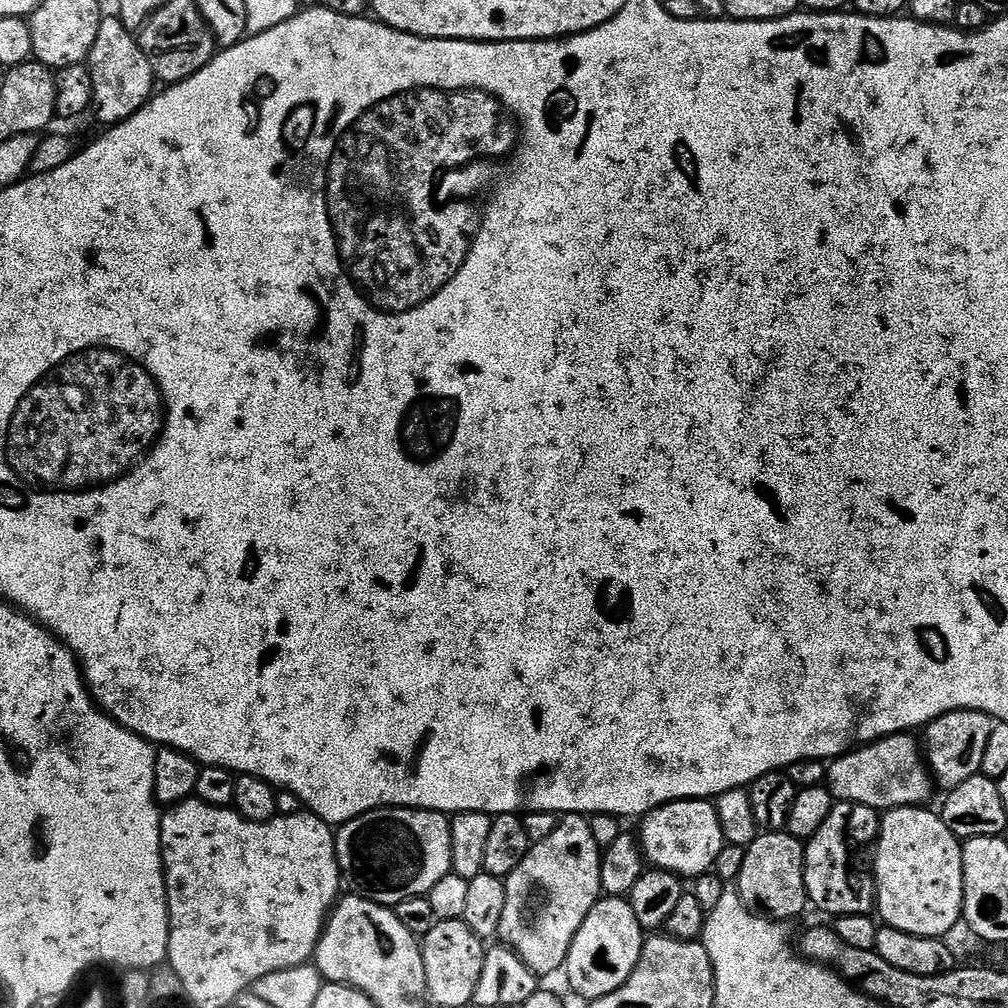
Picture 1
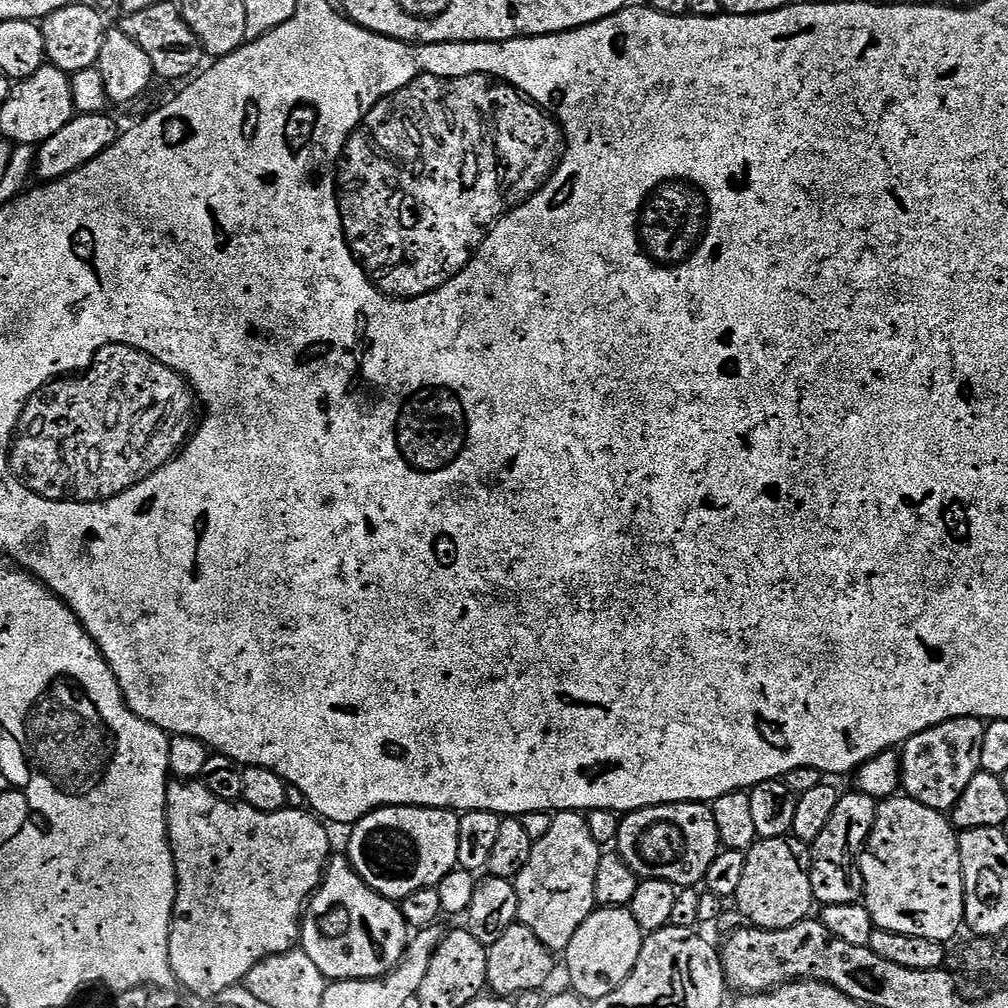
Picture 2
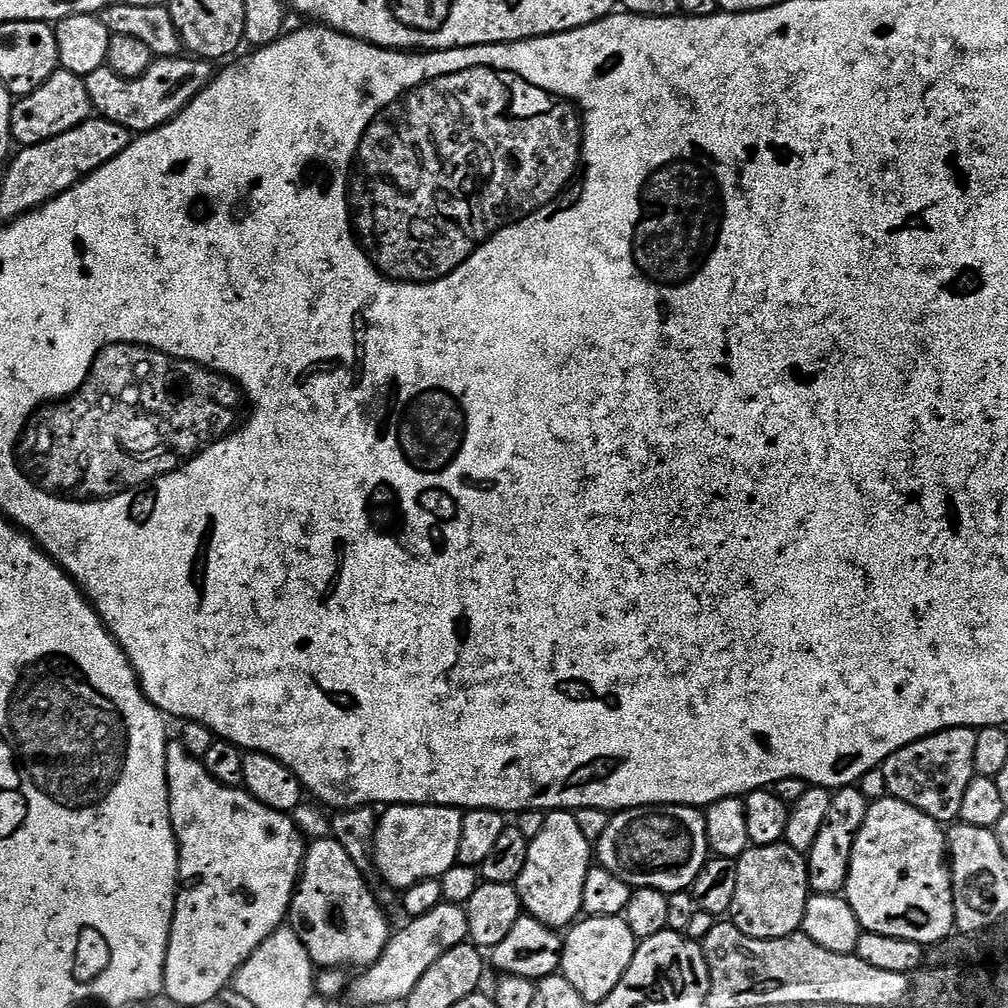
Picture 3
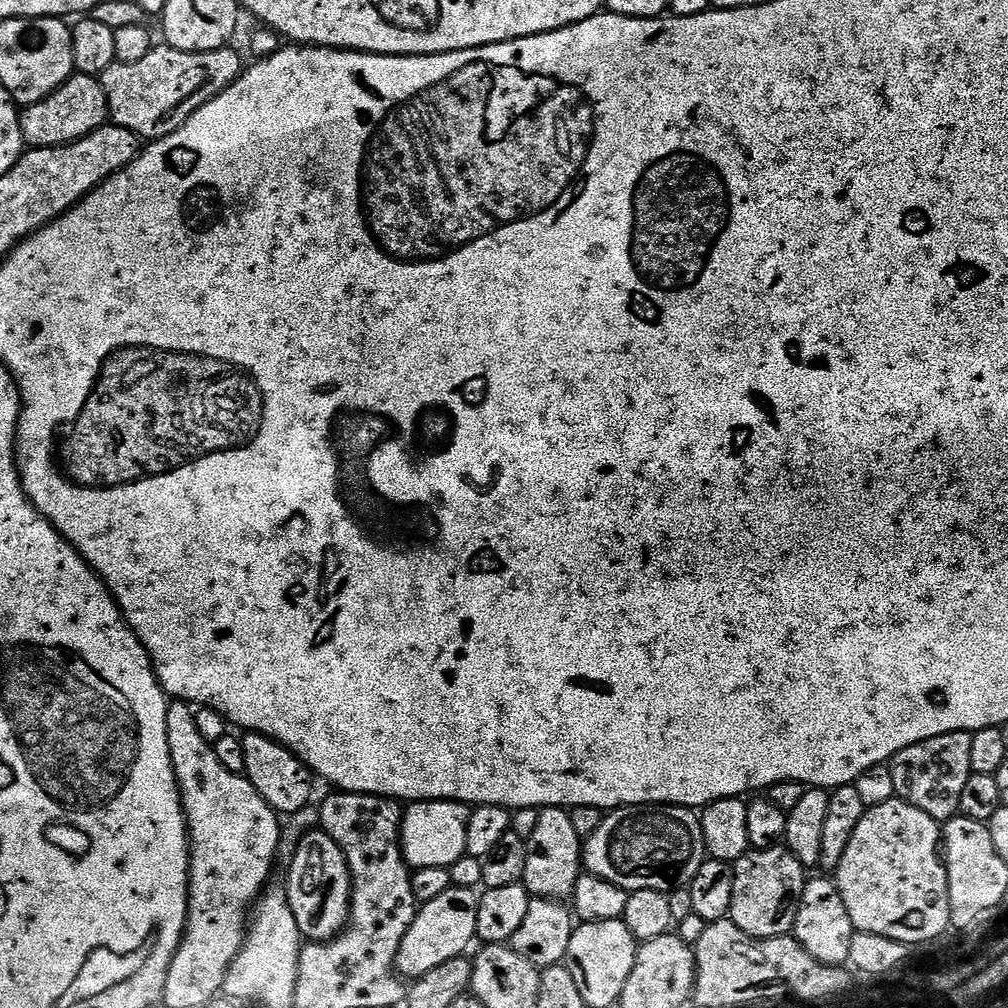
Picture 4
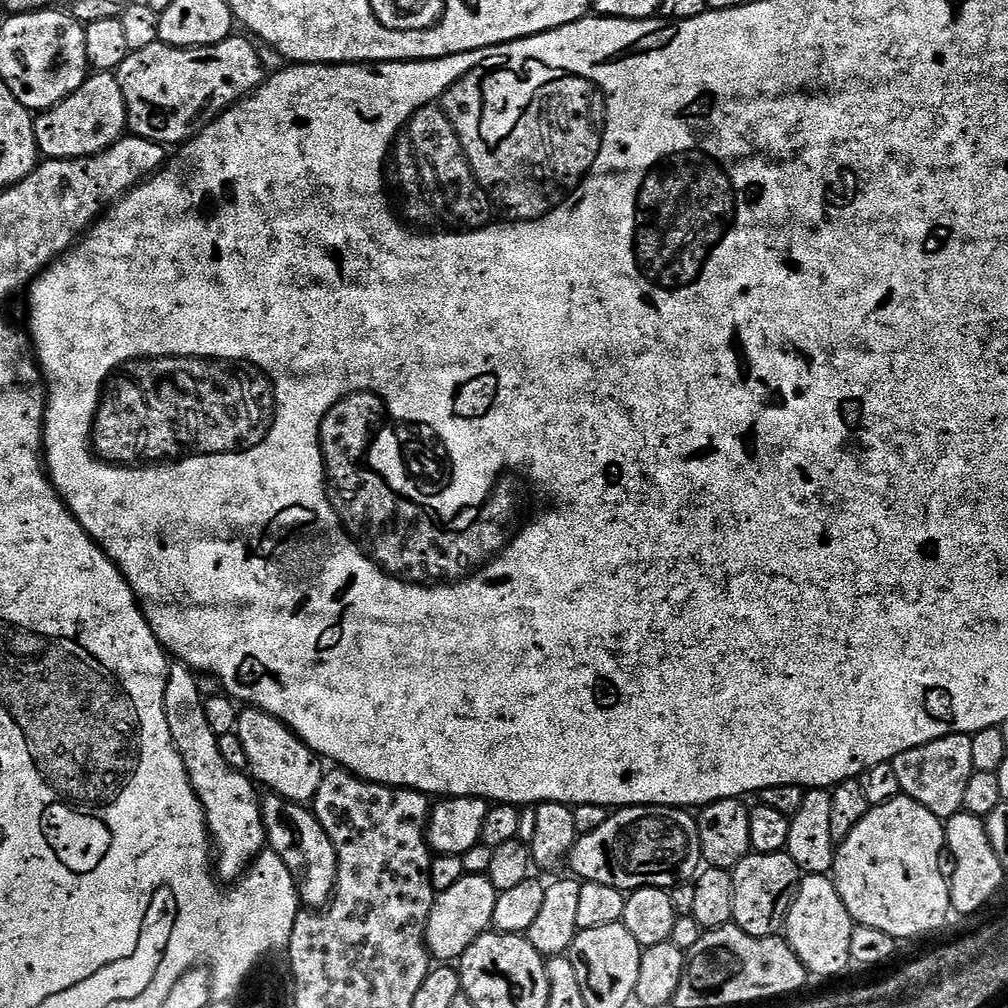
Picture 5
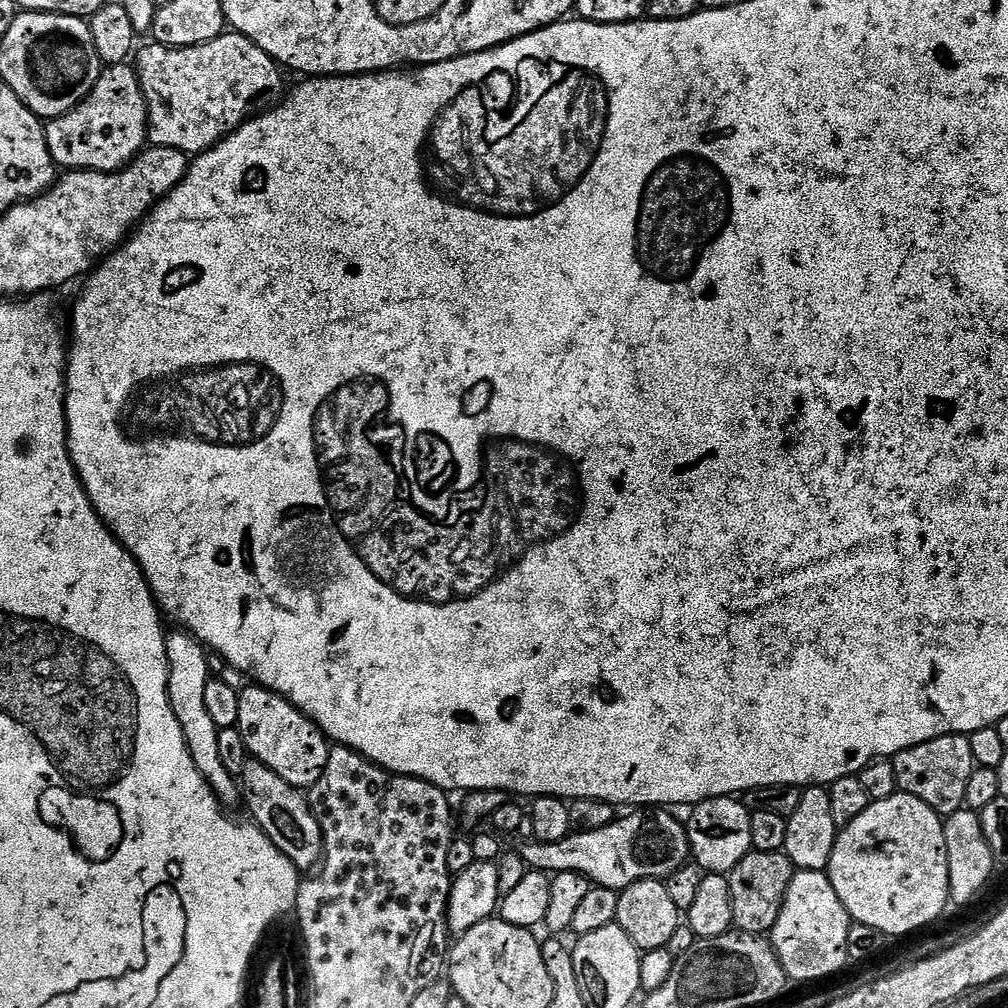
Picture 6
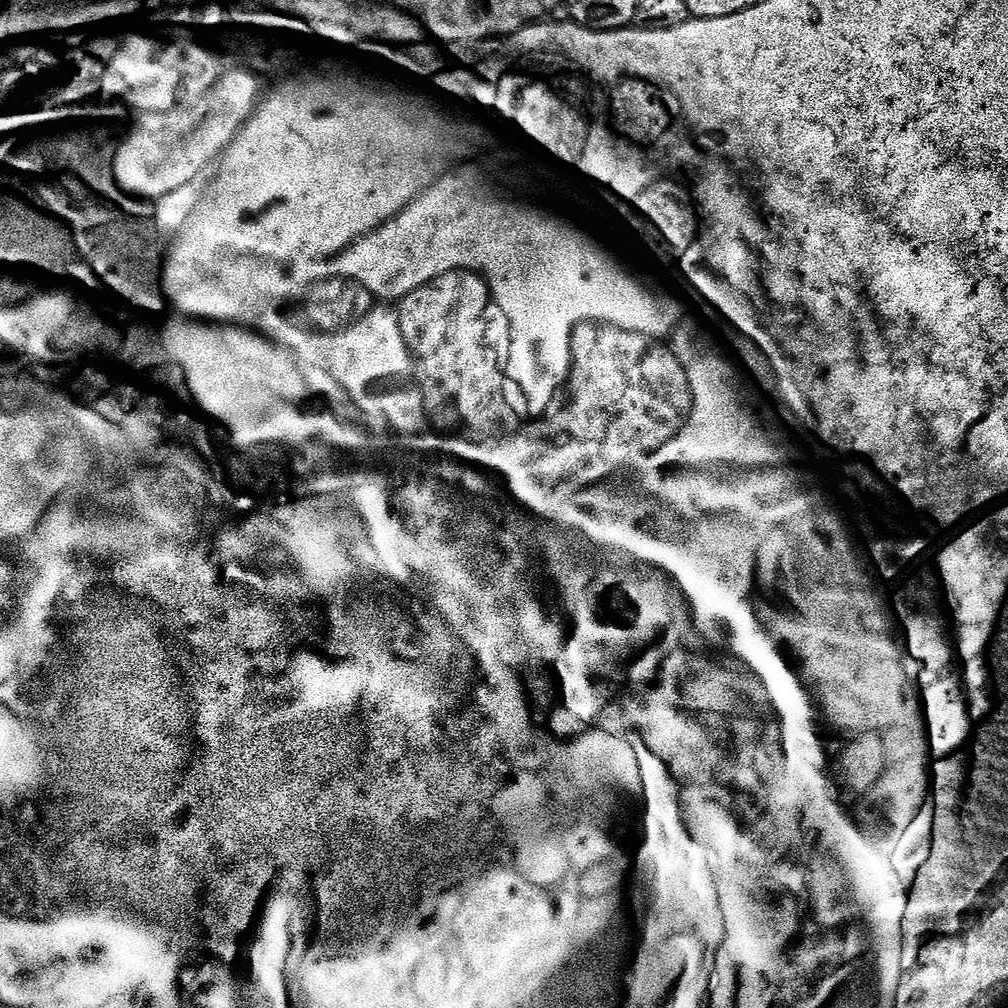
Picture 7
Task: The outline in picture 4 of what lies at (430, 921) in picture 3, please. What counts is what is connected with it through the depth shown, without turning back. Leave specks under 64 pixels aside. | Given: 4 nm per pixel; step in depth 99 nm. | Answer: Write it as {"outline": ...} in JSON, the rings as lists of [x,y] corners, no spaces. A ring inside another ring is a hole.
{"outline":[[[451,887],[446,894],[434,898],[430,902],[421,904],[413,925],[402,938],[396,958],[396,970],[401,976],[415,982],[422,974],[430,974],[442,962],[450,962],[450,958],[465,955],[472,940],[477,939],[478,908],[480,896],[476,888]]]}

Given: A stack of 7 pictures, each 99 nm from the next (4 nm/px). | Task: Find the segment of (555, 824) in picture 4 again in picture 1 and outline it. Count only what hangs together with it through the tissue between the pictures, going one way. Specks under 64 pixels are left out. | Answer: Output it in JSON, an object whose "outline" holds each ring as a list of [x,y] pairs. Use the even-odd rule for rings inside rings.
{"outline":[[[568,814],[561,819],[554,834],[546,838],[546,842],[532,845],[528,856],[518,862],[518,870],[514,870],[504,880],[506,886],[506,906],[502,909],[502,922],[498,933],[499,939],[526,962],[526,966],[537,977],[544,978],[556,972],[568,963],[568,951],[582,926],[586,922],[586,914],[601,899],[600,890],[600,857],[602,849],[591,834],[589,821],[580,814]]]}

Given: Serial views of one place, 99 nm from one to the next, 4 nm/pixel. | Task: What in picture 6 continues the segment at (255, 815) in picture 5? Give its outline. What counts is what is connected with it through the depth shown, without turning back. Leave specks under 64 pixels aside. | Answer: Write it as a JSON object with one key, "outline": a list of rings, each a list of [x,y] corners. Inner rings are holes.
{"outline":[[[183,630],[167,633],[166,654],[168,655],[168,697],[170,706],[174,710],[176,724],[182,726],[184,747],[190,750],[192,764],[198,766],[201,779],[209,786],[211,795],[217,796],[225,806],[239,805],[242,800],[242,788],[237,777],[222,766],[222,757],[218,751],[218,734],[220,728],[214,726],[209,712],[206,710],[206,686],[210,679],[208,673],[208,656],[205,645],[195,636],[188,635]]]}

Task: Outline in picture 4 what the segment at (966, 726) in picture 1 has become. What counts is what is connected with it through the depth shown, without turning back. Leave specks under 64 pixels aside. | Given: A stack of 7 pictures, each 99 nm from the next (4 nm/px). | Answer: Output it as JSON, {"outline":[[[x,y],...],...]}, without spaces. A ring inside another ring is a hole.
{"outline":[[[951,732],[938,738],[926,738],[914,746],[906,746],[890,761],[886,771],[892,779],[892,788],[897,797],[910,806],[930,814],[937,822],[947,822],[960,811],[962,790],[970,782],[973,770],[970,766],[971,732]]]}

